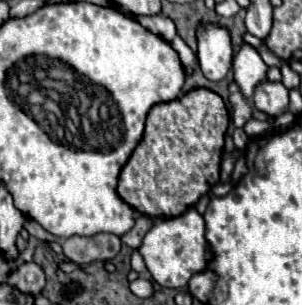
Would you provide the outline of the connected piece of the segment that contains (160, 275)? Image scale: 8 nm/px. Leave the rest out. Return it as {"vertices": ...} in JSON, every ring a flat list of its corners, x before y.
{"vertices":[[191,206,181,216,157,220,153,228,145,234,143,244,139,246,139,252,157,284,165,288,185,288,191,276,203,272,207,266,205,246,207,246,207,240,205,240,203,216]]}

